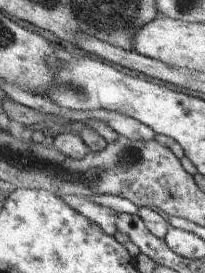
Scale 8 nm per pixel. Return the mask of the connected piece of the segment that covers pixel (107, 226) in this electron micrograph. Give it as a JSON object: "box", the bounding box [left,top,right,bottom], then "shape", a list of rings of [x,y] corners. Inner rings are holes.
{"box":[59,195,118,237],"shape":[[[62,195],[59,197],[62,198],[72,210],[80,212],[86,219],[90,219],[92,223],[102,228],[106,234],[114,237],[117,230],[115,228],[115,216],[118,215],[118,212],[92,203],[90,200],[87,200],[88,198],[84,195]]]}

